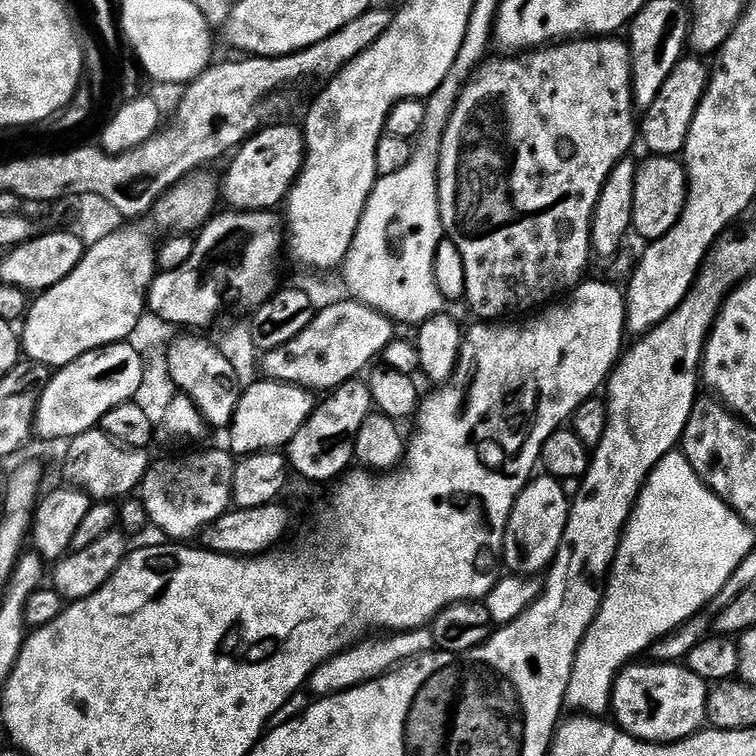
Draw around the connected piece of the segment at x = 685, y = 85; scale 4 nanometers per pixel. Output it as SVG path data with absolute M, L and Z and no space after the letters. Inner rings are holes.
M686 56L676 62L670 78L659 91L658 98L645 111L643 122L640 122L640 138L648 148L651 155L673 156L679 155L688 141L689 128L693 122L693 116L700 105L700 98L704 96L708 88L710 70L705 66L703 59L695 56Z

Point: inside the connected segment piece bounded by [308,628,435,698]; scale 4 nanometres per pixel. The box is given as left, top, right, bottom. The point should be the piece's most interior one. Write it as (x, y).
(354, 666)

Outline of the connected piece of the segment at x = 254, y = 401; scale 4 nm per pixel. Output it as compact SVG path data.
M260 378L257 384L245 387L230 425L231 451L243 458L258 452L283 449L283 444L284 447L291 445L298 430L310 418L314 407L312 396L313 393L307 388L271 378Z

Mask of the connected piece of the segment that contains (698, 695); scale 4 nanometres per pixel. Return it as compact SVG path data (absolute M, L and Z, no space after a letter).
M640 662L629 663L612 685L610 708L613 713L616 711L615 723L623 731L649 744L672 744L705 727L710 688L701 676L691 672L683 663L636 663Z

